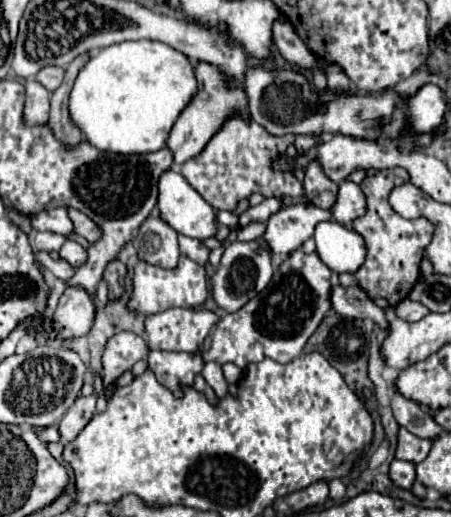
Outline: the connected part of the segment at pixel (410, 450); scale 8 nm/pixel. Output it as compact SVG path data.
M400 428L398 434L398 450L396 450L396 458L398 460L408 460L408 462L422 462L430 450L434 440L426 440L426 438L418 438L414 434L410 434L406 428Z

